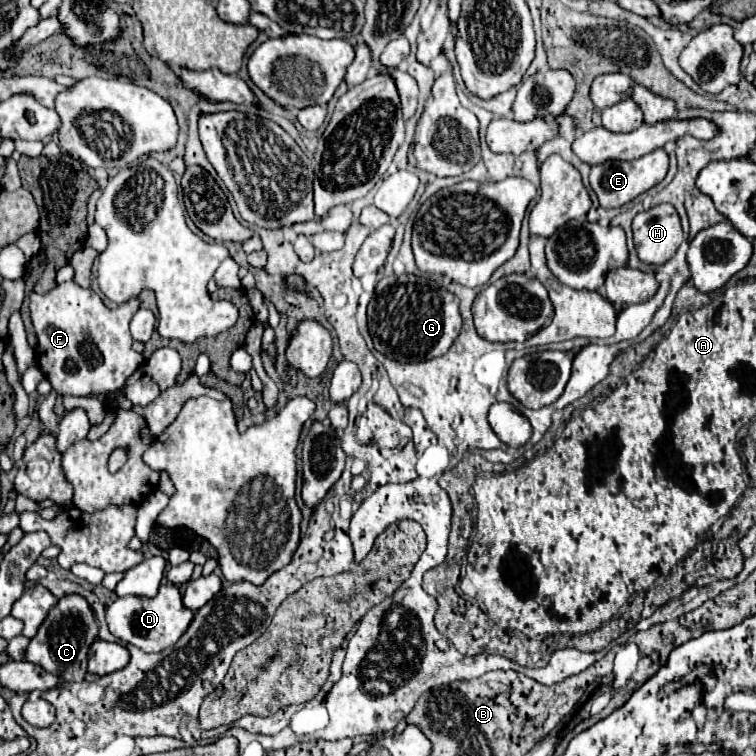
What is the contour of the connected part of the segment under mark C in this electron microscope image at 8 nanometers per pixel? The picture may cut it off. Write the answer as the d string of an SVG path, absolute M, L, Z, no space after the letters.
M67 595L59 599L53 611L49 611L45 623L39 627L37 637L31 639L25 651L25 661L43 667L61 681L83 681L87 673L87 651L95 639L97 627L93 623L93 611L89 603L79 595Z

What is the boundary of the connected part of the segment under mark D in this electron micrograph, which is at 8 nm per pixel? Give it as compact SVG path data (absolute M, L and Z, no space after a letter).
M173 583L161 585L157 597L119 597L111 605L105 607L105 617L109 623L109 631L135 647L139 647L145 653L157 653L163 651L165 647L171 647L179 641L179 637L187 631L193 613L181 603L181 593L179 587Z

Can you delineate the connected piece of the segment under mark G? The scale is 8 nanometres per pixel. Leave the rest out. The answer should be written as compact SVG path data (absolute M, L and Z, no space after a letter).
M415 275L383 277L375 287L367 317L375 351L399 363L419 363L445 355L461 331L459 299L435 281Z

